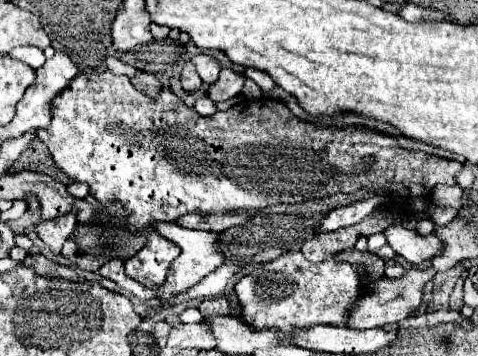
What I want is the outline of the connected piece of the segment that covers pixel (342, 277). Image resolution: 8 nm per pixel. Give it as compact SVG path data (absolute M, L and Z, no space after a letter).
M286 252L266 264L256 266L248 276L234 286L244 308L242 320L256 328L306 328L314 324L344 326L348 310L362 294L360 276L348 262L338 262L336 256L322 264L312 264L302 252Z

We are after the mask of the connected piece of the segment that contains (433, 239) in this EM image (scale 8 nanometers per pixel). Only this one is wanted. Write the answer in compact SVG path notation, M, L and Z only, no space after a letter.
M392 224L384 234L388 236L388 246L414 266L430 262L444 252L444 242L434 232L422 236L416 230L404 228L402 224Z

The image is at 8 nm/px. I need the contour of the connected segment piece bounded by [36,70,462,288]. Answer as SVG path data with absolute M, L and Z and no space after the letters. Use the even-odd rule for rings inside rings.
M108 70L76 74L74 82L70 82L70 86L58 94L50 112L50 126L38 128L36 136L48 146L54 162L66 172L68 178L90 184L90 194L104 206L122 202L126 210L132 210L126 224L128 232L146 232L148 238L144 248L124 262L126 274L146 288L160 286L166 280L172 260L180 254L180 248L174 242L152 232L152 220L176 222L188 212L232 214L236 208L266 208L274 204L296 204L304 200L330 198L322 196L328 194L326 188L330 184L334 186L330 188L332 196L354 194L358 190L372 192L384 198L384 210L404 214L404 218L408 218L412 216L412 200L422 198L428 202L432 188L436 184L454 184L454 174L462 168L462 164L454 160L436 158L424 152L406 152L396 146L396 138L378 132L362 128L346 128L346 132L338 128L316 128L314 124L294 118L286 104L272 98L242 100L242 106L238 104L226 112L216 112L214 116L204 118L196 110L188 108L174 92L164 90L158 100L152 100L138 92L130 84L128 76L116 76ZM284 184L298 188L298 194L294 194L296 190L290 188L288 192L278 194L280 186Z

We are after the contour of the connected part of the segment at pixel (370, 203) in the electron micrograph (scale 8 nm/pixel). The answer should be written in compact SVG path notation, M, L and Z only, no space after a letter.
M378 196L374 198L368 198L368 200L362 200L362 202L354 202L350 206L342 206L342 208L336 208L332 210L330 214L326 214L316 230L316 234L322 234L322 232L332 232L332 230L338 230L338 228L346 228L346 226L352 226L352 224L358 224L360 220L364 220L368 214L372 214L378 204L382 204L382 200L378 200Z

